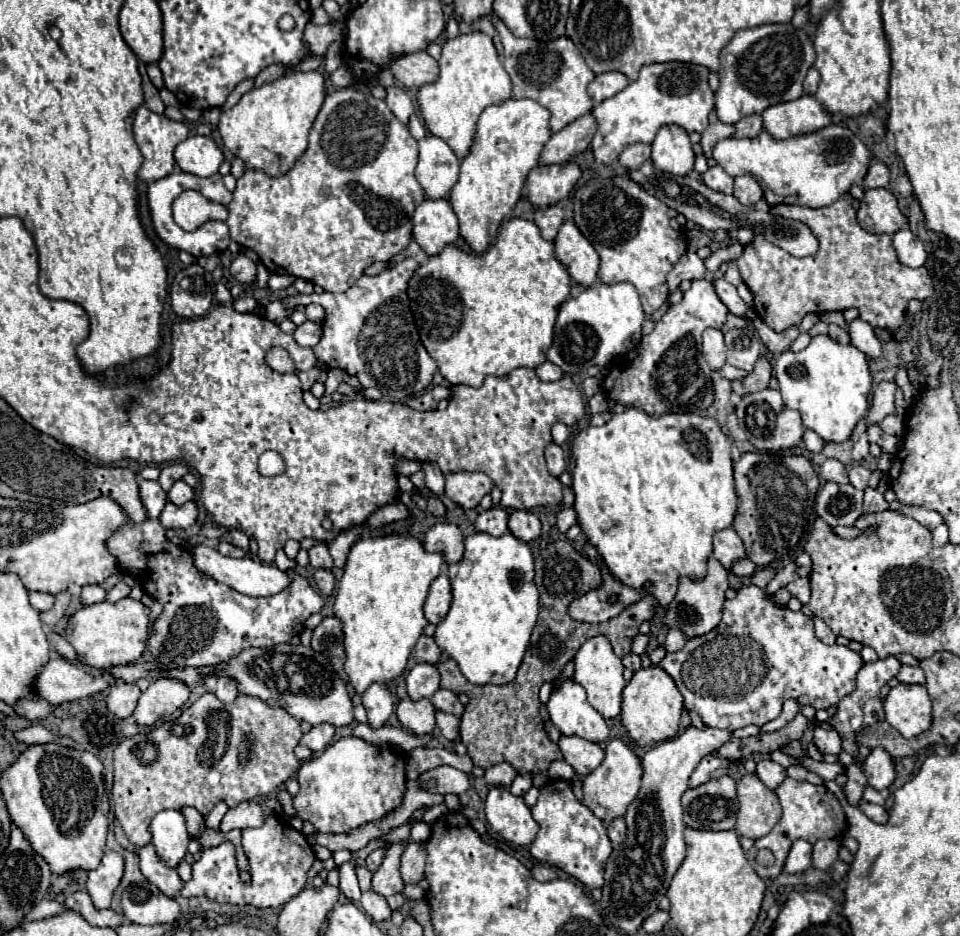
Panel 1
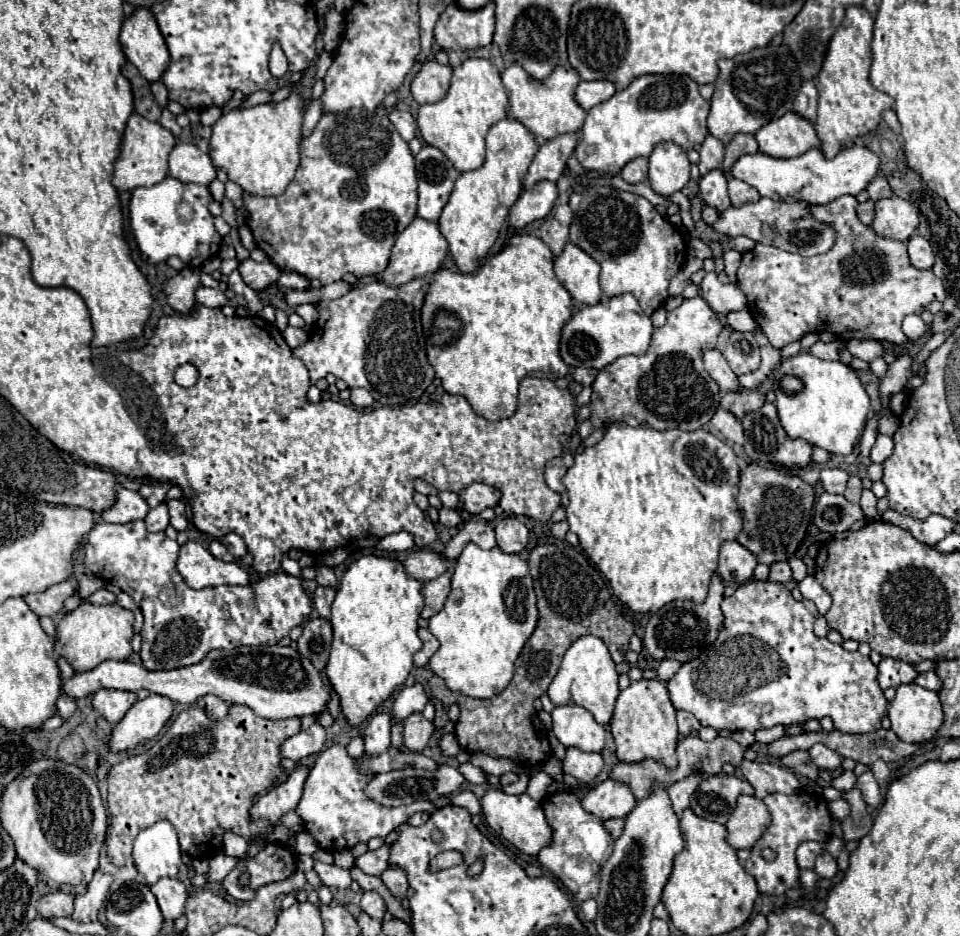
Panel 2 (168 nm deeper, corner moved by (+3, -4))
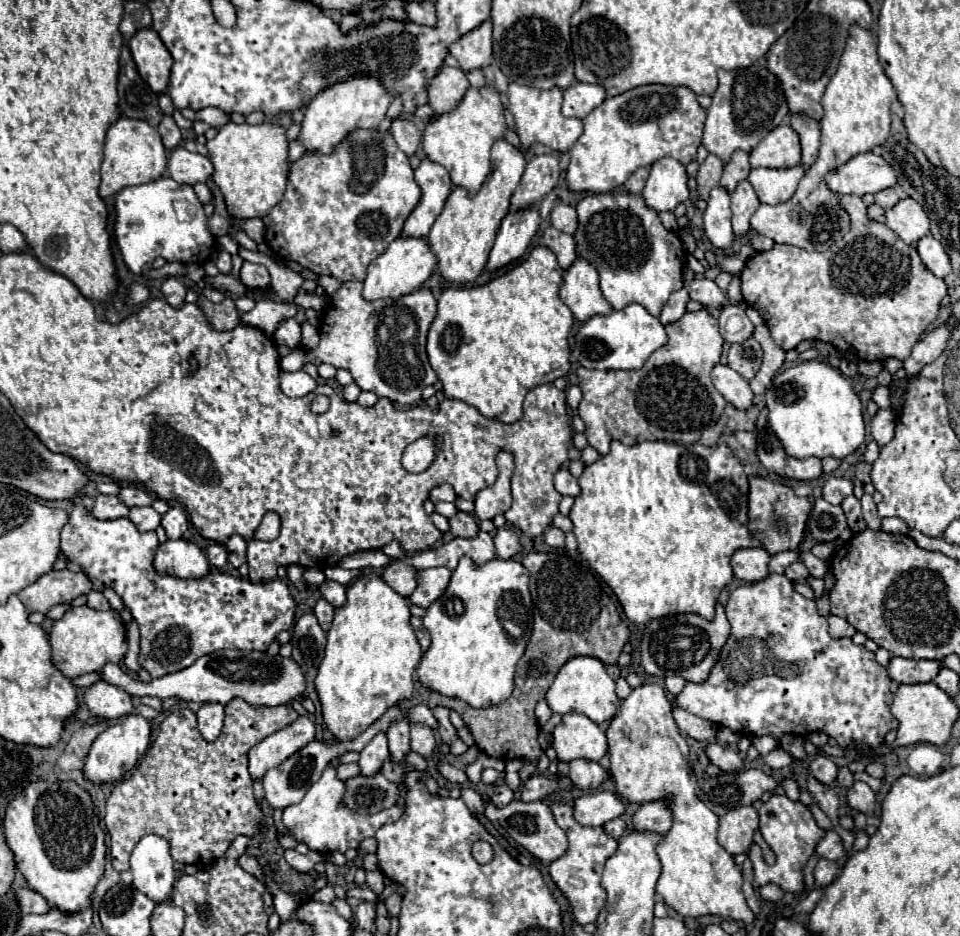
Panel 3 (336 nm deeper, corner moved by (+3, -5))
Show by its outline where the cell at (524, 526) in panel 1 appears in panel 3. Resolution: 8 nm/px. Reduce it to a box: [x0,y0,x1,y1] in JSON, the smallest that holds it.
[495,527,519,559]

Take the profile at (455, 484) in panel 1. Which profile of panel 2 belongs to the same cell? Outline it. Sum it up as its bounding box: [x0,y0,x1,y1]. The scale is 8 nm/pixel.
[459,482,499,514]

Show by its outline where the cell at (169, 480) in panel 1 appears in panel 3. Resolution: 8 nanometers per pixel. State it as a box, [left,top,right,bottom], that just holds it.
[117,485,153,507]

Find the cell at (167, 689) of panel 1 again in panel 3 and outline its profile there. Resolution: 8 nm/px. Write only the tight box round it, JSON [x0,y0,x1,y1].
[83,715,151,785]

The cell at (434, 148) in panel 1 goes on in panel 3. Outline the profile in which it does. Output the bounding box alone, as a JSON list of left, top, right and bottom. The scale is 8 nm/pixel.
[401,159,451,239]

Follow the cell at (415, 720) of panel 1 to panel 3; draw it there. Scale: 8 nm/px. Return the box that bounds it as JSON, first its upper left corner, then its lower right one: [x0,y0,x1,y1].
[411,723,435,759]

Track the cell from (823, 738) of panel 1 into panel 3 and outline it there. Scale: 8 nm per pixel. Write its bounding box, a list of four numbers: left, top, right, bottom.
[809,755,837,785]

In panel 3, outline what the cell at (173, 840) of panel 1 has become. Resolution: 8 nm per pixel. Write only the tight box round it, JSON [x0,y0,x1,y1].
[131,835,175,903]

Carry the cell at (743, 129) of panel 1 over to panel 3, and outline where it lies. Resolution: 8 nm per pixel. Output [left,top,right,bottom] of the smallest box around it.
[721,151,751,193]

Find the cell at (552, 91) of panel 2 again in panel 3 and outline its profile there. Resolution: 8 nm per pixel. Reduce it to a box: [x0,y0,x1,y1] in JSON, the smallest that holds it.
[507,83,583,153]

